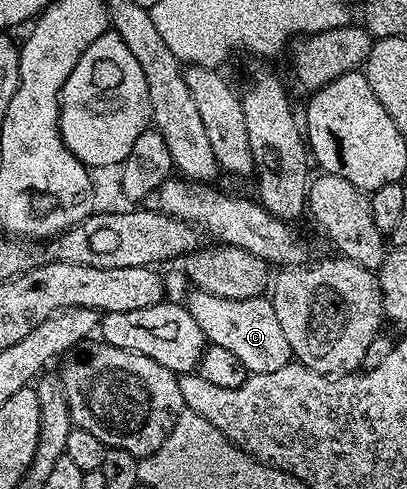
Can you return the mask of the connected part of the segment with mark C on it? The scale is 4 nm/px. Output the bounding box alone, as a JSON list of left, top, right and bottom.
[185,290,292,373]

